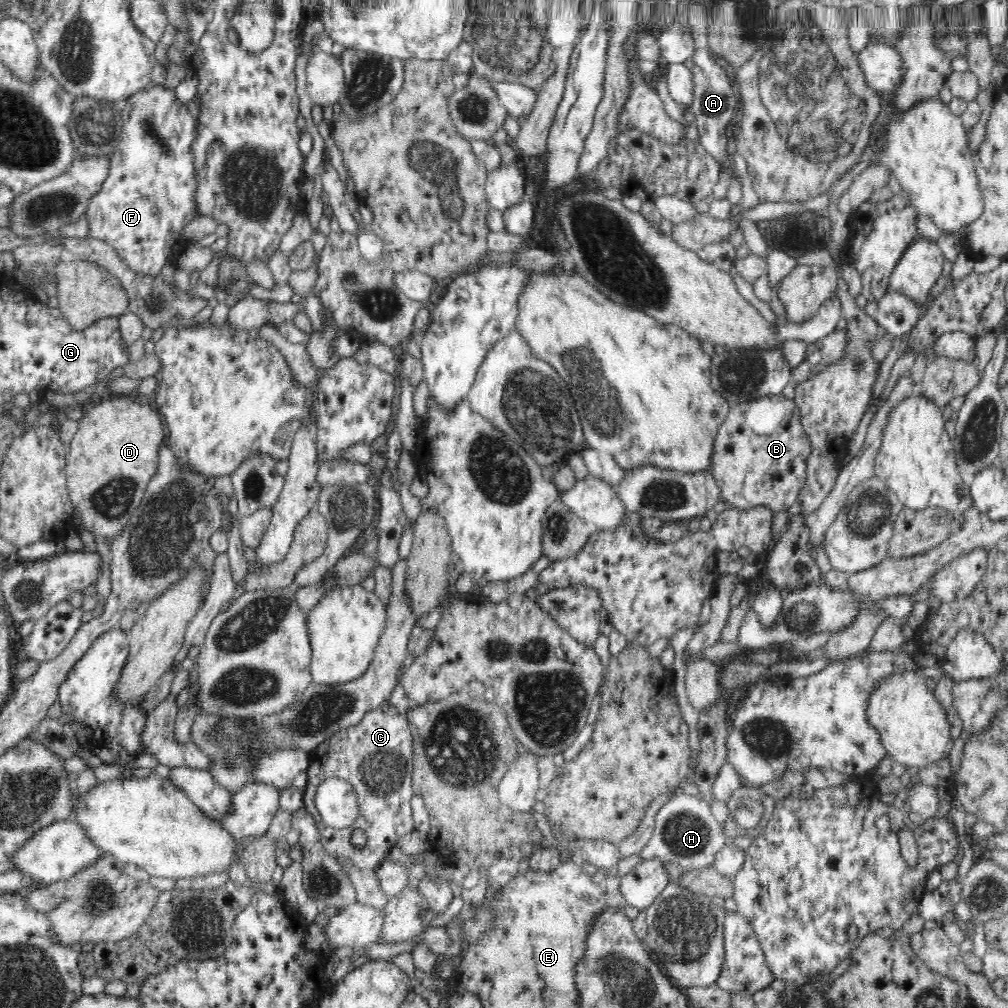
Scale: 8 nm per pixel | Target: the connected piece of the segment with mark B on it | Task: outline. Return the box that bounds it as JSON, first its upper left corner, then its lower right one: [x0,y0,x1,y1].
[709,393,811,514]

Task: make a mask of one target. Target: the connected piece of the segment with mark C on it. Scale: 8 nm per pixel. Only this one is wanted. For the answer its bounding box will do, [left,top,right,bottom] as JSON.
[303,700,414,873]

